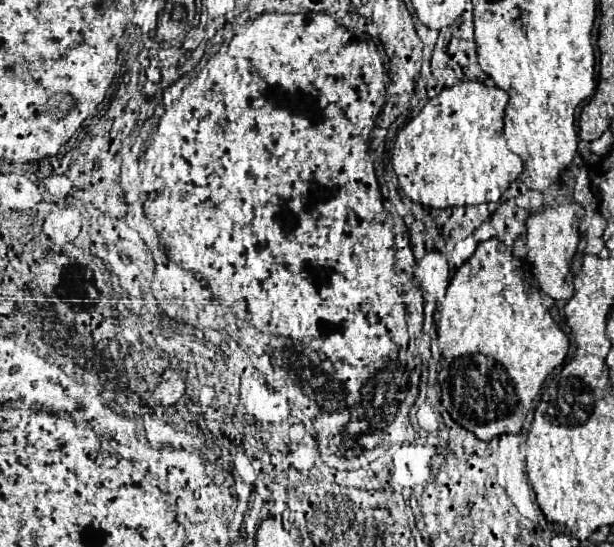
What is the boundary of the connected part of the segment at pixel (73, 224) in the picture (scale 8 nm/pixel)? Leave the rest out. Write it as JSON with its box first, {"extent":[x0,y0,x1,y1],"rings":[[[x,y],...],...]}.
{"extent":[43,207,81,245],"rings":[[[59,207],[53,209],[45,223],[43,223],[43,233],[49,235],[57,245],[71,243],[81,231],[81,213],[73,207]]]}

